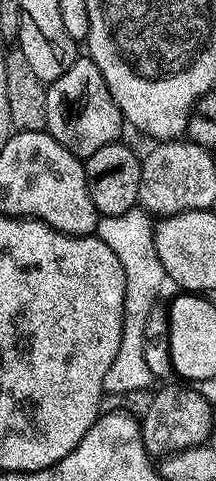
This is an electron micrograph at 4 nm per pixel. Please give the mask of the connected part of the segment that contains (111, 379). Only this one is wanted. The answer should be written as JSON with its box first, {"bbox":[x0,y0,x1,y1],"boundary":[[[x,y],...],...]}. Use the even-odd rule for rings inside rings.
{"bbox":[95,207,166,395],"boundary":[[[137,207],[130,211],[122,211],[122,215],[110,215],[109,217],[100,217],[96,222],[95,236],[102,239],[102,243],[106,243],[106,247],[110,247],[110,251],[114,251],[114,255],[118,255],[118,263],[122,263],[122,271],[126,275],[126,295],[124,296],[124,318],[122,319],[122,343],[118,347],[118,355],[114,355],[114,363],[110,363],[110,371],[106,371],[106,379],[104,380],[104,392],[105,394],[112,395],[112,393],[140,393],[143,389],[148,389],[154,384],[154,378],[150,367],[146,367],[146,359],[142,352],[142,343],[144,342],[144,332],[146,331],[146,323],[148,322],[148,316],[150,311],[161,300],[160,288],[166,285],[166,274],[162,267],[162,259],[158,259],[158,249],[154,247],[154,221],[151,216],[143,208]]]}

